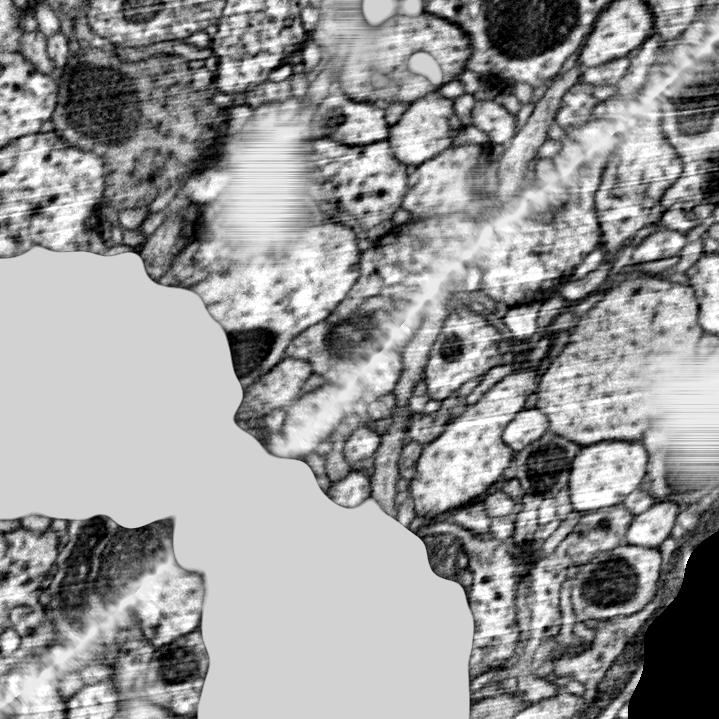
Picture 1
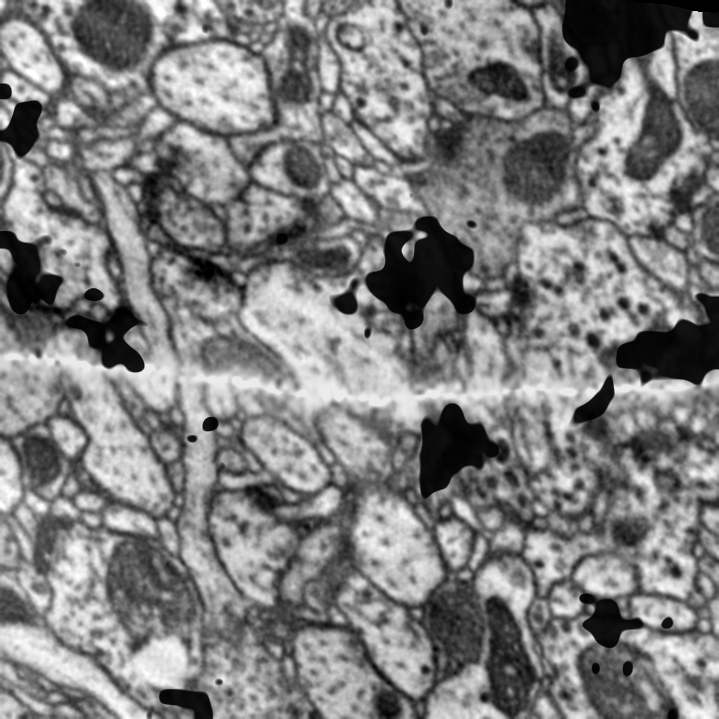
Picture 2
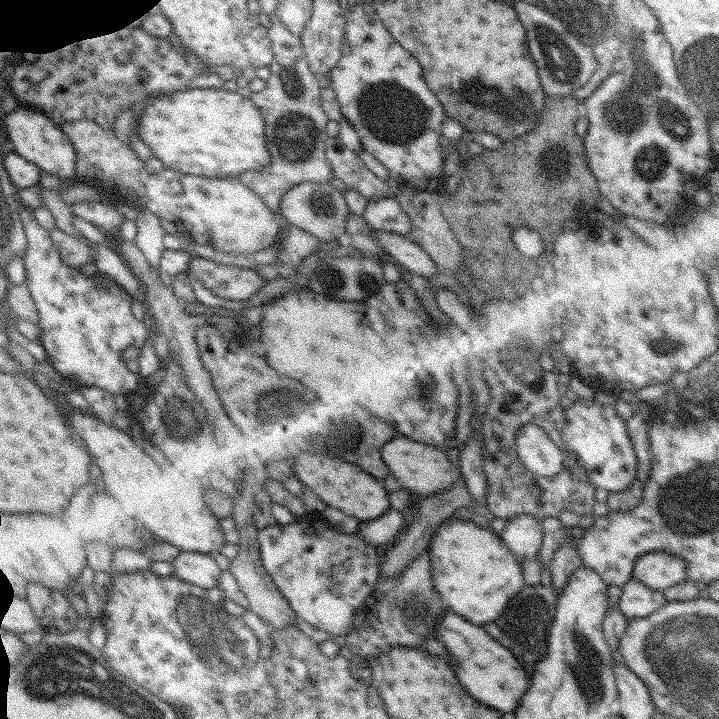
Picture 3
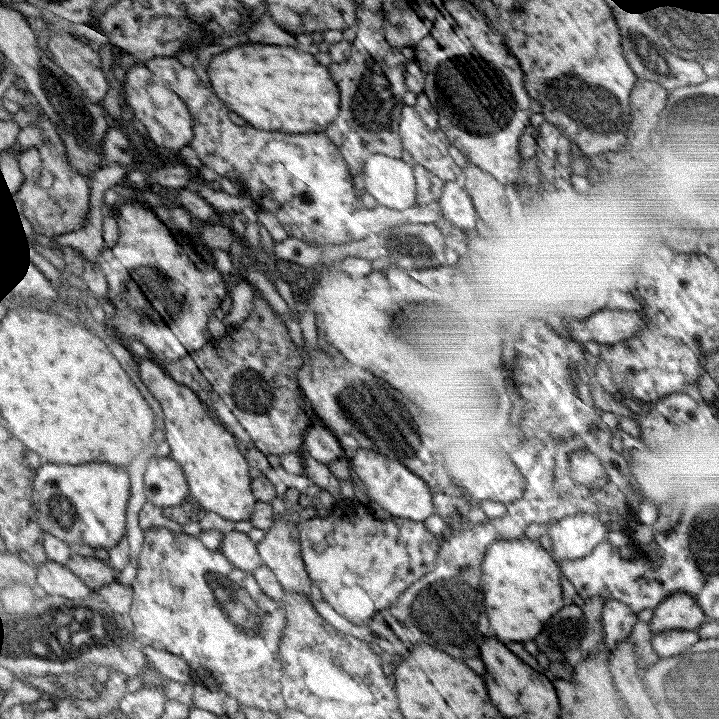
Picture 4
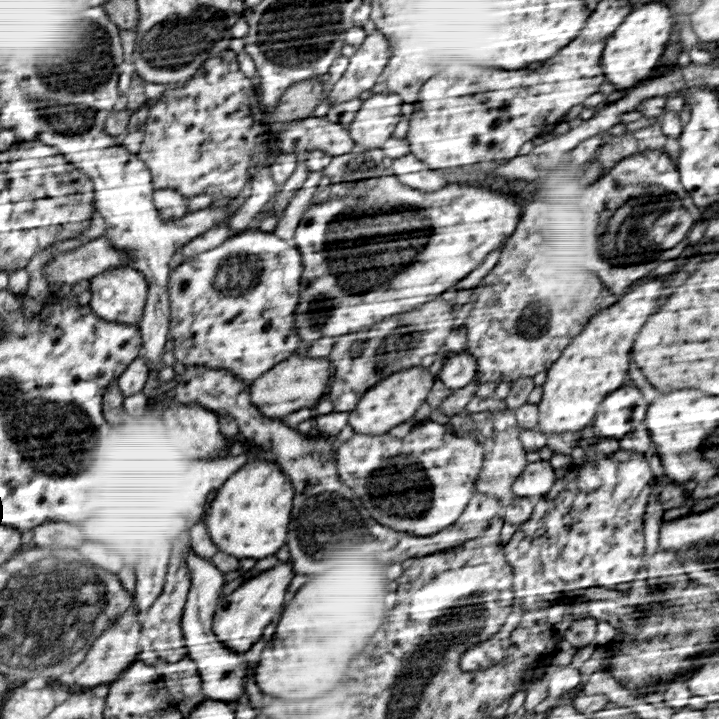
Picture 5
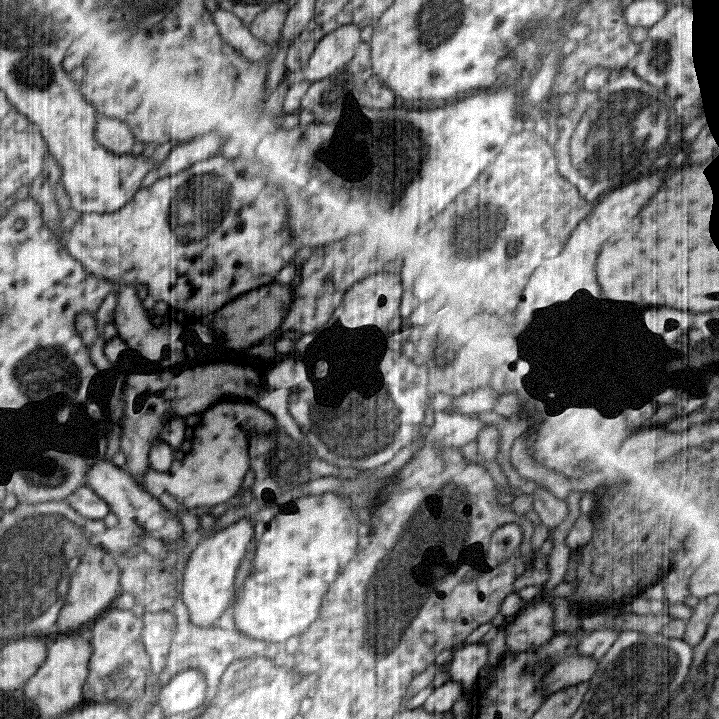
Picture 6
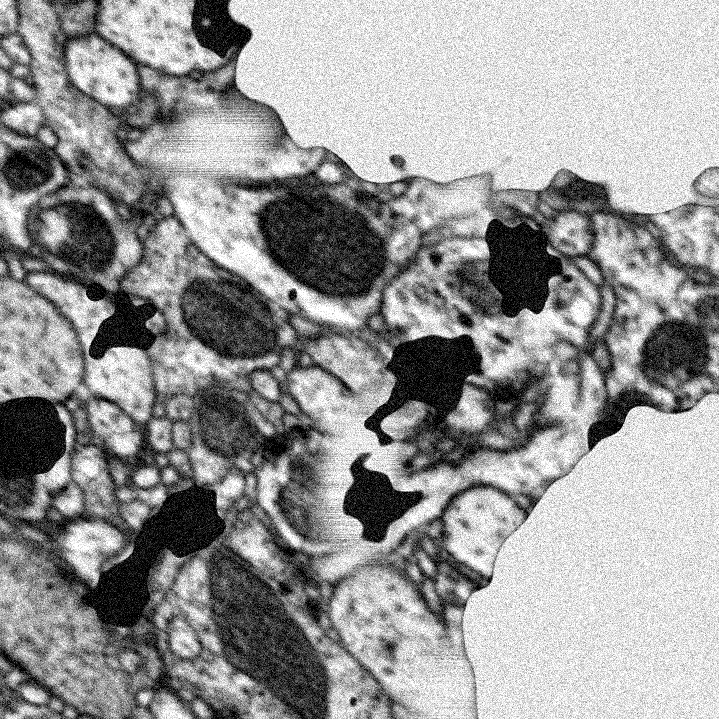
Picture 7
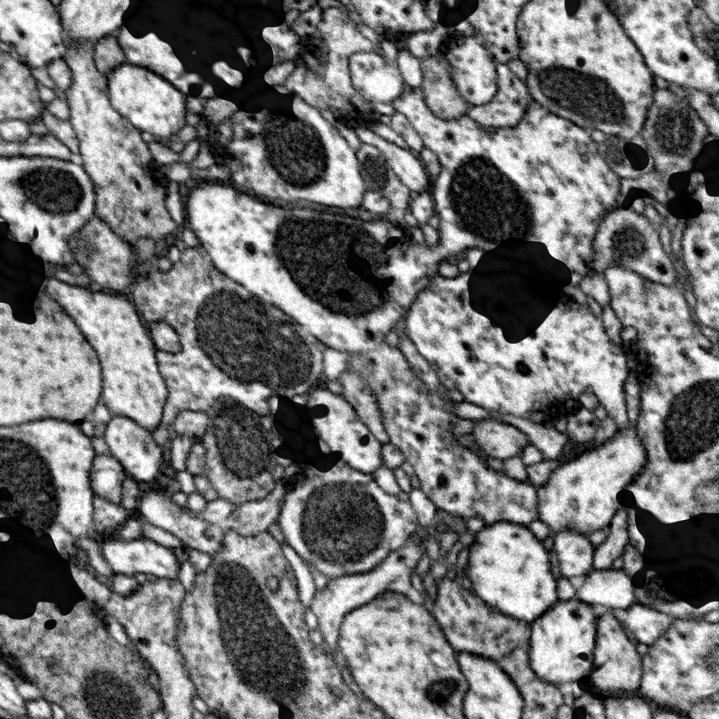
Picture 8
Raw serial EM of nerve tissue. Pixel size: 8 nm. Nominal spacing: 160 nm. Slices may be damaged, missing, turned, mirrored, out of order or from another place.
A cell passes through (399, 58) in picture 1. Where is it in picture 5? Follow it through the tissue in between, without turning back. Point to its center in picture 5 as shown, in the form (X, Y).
(519, 24)

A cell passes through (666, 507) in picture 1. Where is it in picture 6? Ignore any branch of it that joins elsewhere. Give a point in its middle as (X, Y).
(651, 447)

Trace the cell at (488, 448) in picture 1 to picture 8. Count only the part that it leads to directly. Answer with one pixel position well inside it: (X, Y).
(133, 388)

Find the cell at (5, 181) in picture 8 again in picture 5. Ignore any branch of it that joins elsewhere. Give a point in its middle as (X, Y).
(711, 146)

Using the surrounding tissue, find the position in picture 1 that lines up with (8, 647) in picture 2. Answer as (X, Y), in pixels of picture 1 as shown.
(560, 651)

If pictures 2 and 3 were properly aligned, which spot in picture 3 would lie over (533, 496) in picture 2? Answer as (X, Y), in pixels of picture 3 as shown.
(591, 491)

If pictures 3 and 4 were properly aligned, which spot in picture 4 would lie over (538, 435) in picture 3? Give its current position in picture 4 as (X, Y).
(591, 456)

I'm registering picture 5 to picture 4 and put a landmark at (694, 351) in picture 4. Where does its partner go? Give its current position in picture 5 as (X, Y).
(70, 274)

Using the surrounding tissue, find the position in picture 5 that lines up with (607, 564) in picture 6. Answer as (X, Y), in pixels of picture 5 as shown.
(635, 658)

